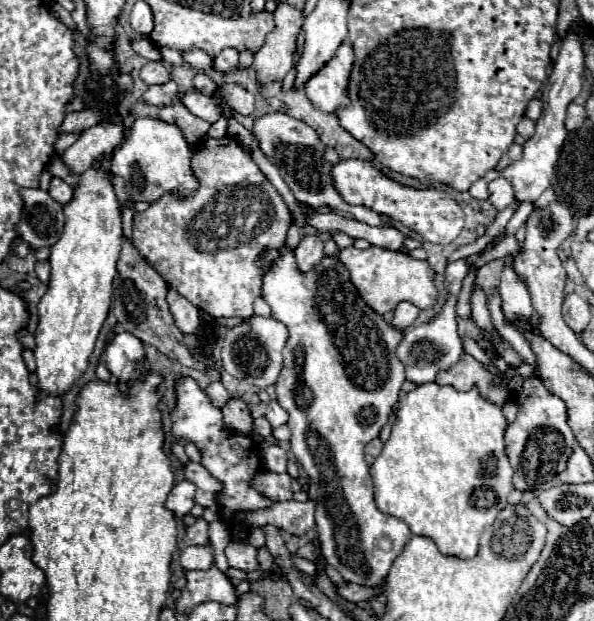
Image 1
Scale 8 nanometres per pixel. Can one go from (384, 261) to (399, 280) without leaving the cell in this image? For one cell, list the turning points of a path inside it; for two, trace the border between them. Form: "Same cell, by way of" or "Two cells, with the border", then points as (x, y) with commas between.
Same cell, by way of (400, 278)

